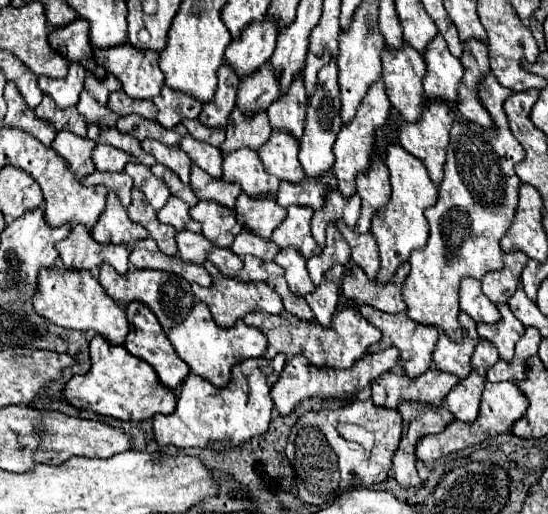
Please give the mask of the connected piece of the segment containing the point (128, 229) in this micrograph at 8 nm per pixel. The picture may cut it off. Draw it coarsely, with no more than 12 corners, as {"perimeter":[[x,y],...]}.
{"perimeter":[[110,191],[106,209],[92,227],[92,237],[106,243],[128,243],[148,231],[128,217]]}

